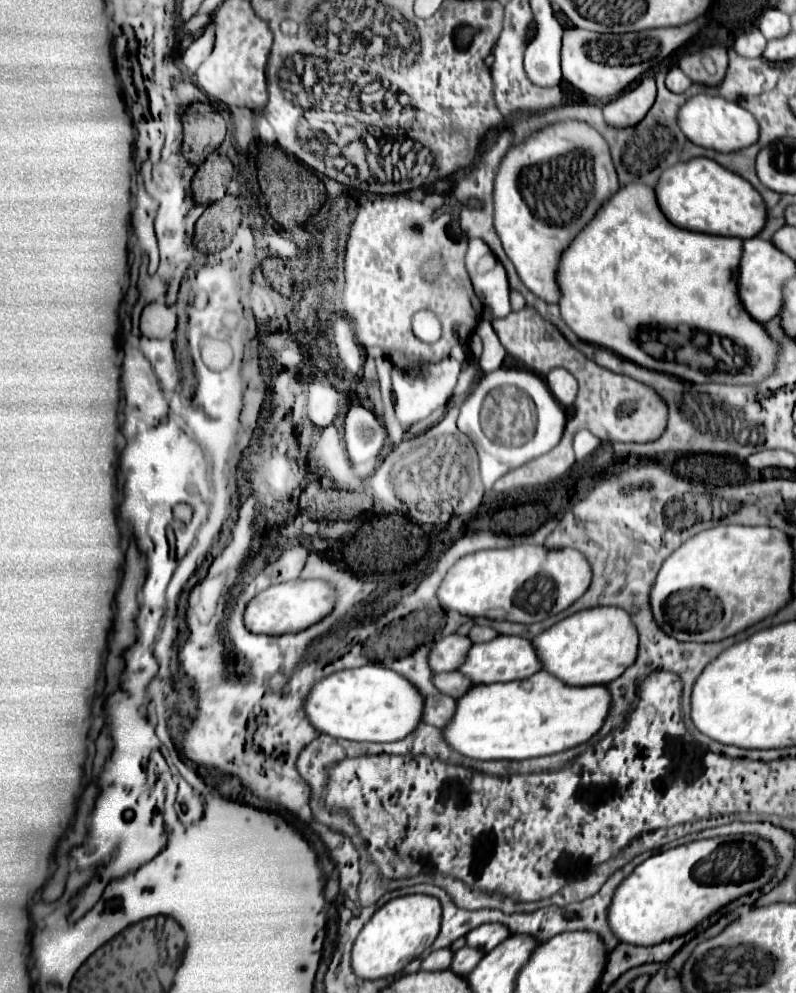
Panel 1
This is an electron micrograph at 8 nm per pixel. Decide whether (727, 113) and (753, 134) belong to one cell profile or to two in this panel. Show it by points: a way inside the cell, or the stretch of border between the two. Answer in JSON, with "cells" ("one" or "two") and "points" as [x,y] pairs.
{"cells":"one","points":[[743,119]]}

